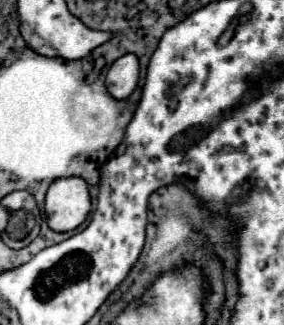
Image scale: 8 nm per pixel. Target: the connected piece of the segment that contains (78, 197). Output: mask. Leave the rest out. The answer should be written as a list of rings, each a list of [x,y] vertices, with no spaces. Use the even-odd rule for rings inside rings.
[[[64,177],[46,193],[46,217],[54,231],[74,231],[90,213],[88,183],[82,177]]]

